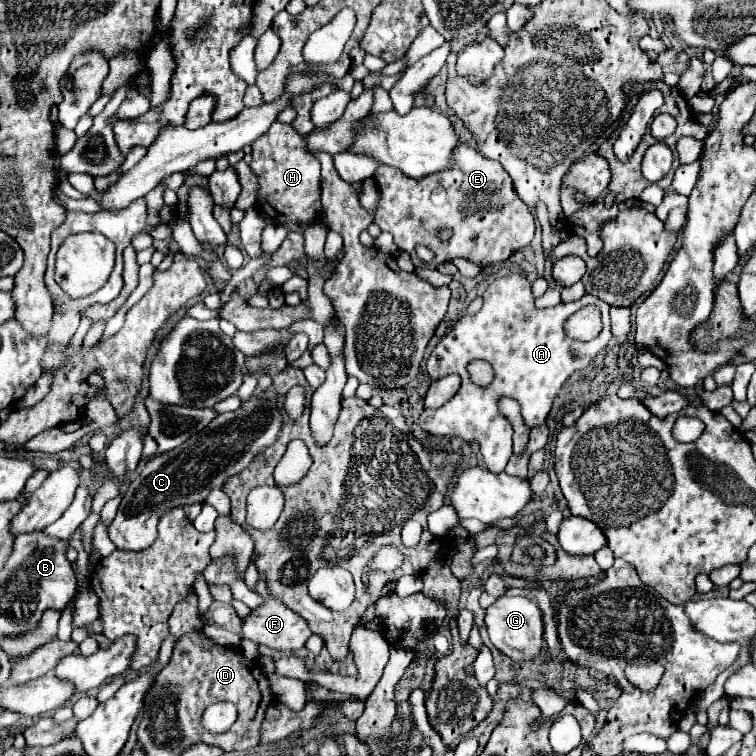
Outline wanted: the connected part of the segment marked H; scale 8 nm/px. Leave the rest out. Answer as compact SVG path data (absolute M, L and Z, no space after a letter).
M274 122L268 134L262 134L252 144L254 162L250 168L258 174L262 186L262 198L268 202L270 214L276 216L279 224L288 222L312 222L314 216L320 218L320 164L318 160L304 150L304 136L298 134L292 124Z

